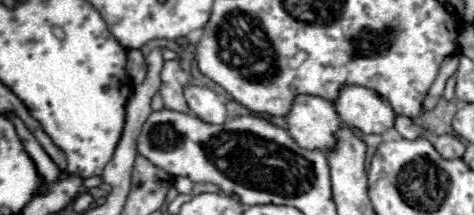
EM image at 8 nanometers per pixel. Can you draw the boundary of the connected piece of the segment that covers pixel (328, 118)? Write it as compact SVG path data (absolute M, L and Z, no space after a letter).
M296 96L286 116L290 136L308 150L328 150L334 146L334 130L342 126L342 120L334 112L334 106L320 96Z

